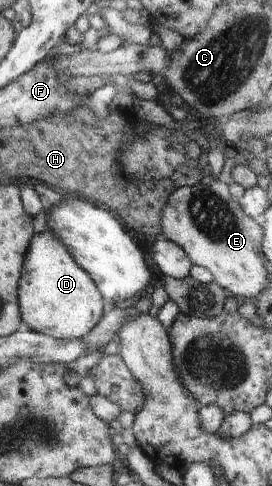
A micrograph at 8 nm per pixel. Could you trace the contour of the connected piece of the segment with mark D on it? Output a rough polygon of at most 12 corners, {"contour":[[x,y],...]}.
{"contour":[[48,229],[32,235],[22,323],[82,339],[102,318],[91,276]]}

